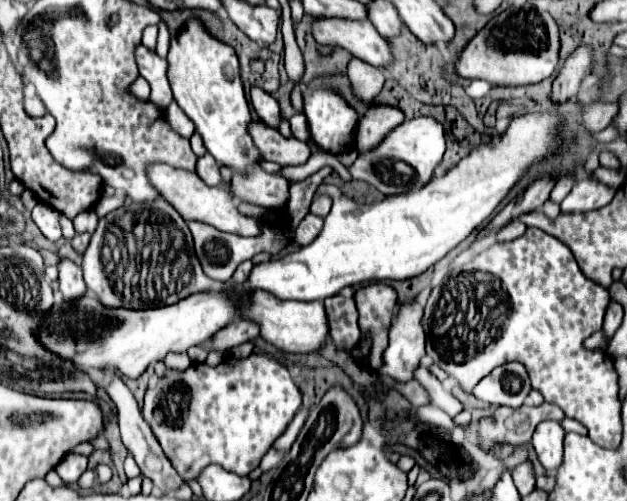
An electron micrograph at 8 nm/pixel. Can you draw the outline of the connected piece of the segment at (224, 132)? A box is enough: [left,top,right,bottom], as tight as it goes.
[167,18,263,174]

